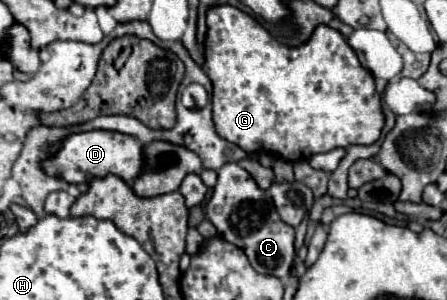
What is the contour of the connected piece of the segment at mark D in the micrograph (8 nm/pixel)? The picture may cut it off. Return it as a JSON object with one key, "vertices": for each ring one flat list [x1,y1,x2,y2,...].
{"vertices":[[84,131,72,133,62,139,60,149,42,159,42,171,52,177,60,177,66,183,88,183,92,177,104,177,108,173,122,177,124,181,132,181,138,177,142,169,142,143,136,137,118,133,118,131]]}

